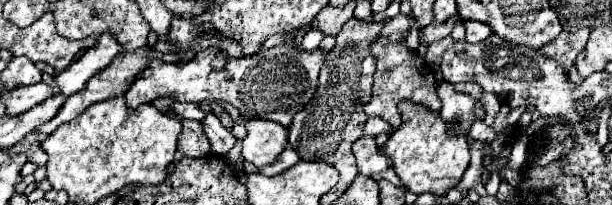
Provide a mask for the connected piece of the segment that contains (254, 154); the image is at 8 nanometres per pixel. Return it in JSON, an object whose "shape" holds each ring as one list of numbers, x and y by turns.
{"shape":[[248,119,246,131,248,135,242,141,242,157,258,169,274,163,288,145,288,129,274,121]]}

